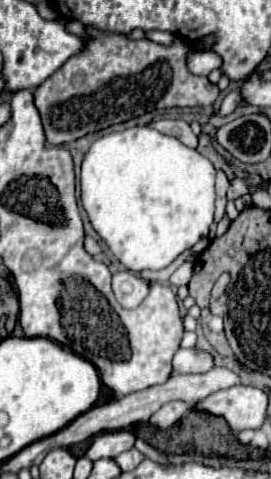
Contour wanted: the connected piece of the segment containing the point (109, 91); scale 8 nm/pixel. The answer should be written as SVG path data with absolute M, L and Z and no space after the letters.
M86 27L86 31L84 53L68 59L60 71L50 75L34 91L48 143L70 143L146 111L212 105L218 99L218 85L212 85L208 77L192 75L188 71L186 55L192 47L182 37L174 37L174 43L166 47L148 39L130 41L120 33L106 33L94 27Z

